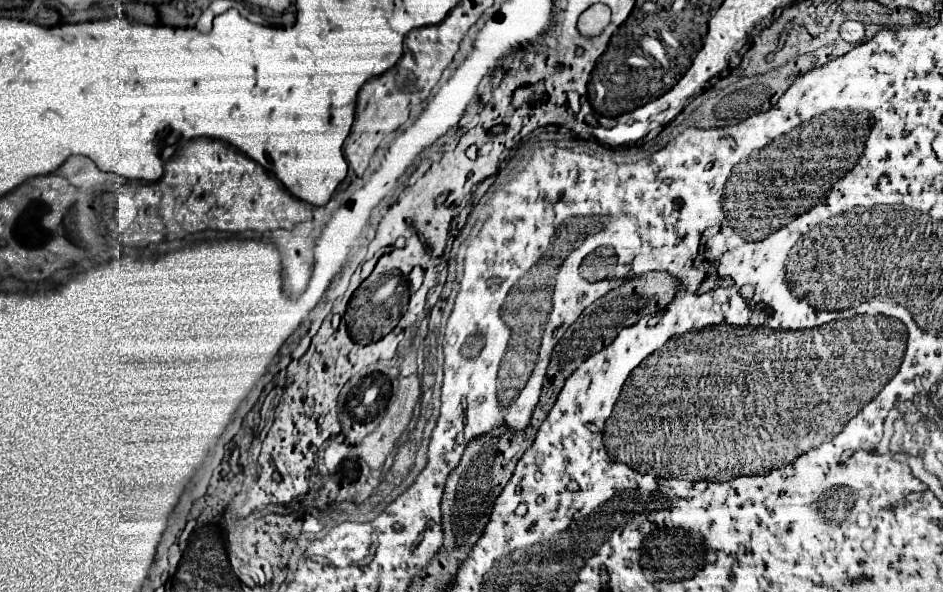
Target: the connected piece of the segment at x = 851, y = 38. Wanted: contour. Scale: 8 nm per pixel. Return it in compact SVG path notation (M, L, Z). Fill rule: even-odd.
M846 21L840 27L840 35L848 43L858 43L864 37L864 25L858 21Z

